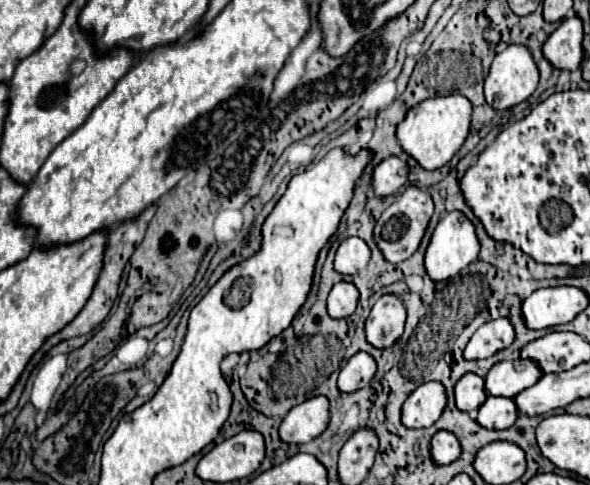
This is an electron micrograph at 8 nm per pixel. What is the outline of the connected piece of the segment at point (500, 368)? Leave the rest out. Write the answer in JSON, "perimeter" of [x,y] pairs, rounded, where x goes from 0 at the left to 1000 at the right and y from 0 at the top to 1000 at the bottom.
{"perimeter":[[[864,742],[837,751],[824,771],[820,796],[834,816],[868,821],[875,816],[875,808],[885,808],[888,800],[908,792],[915,775],[915,759],[908,759],[908,751],[902,751],[898,742]]]}

